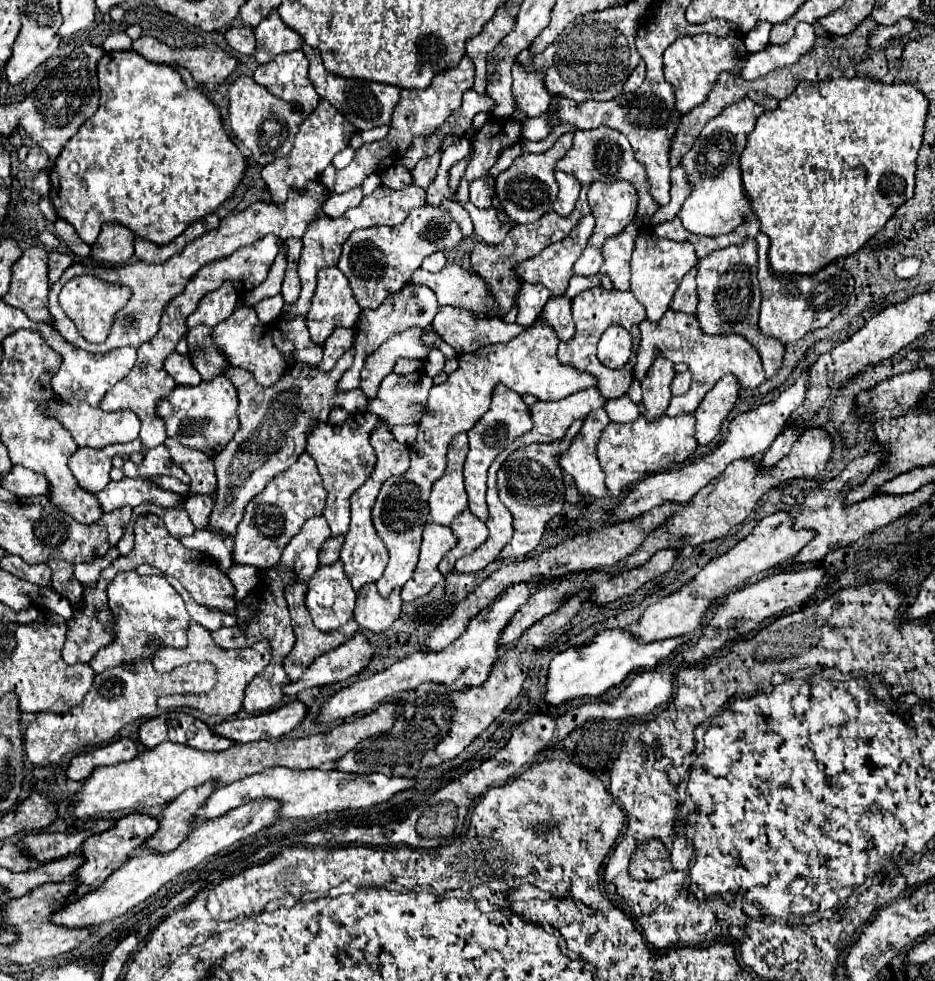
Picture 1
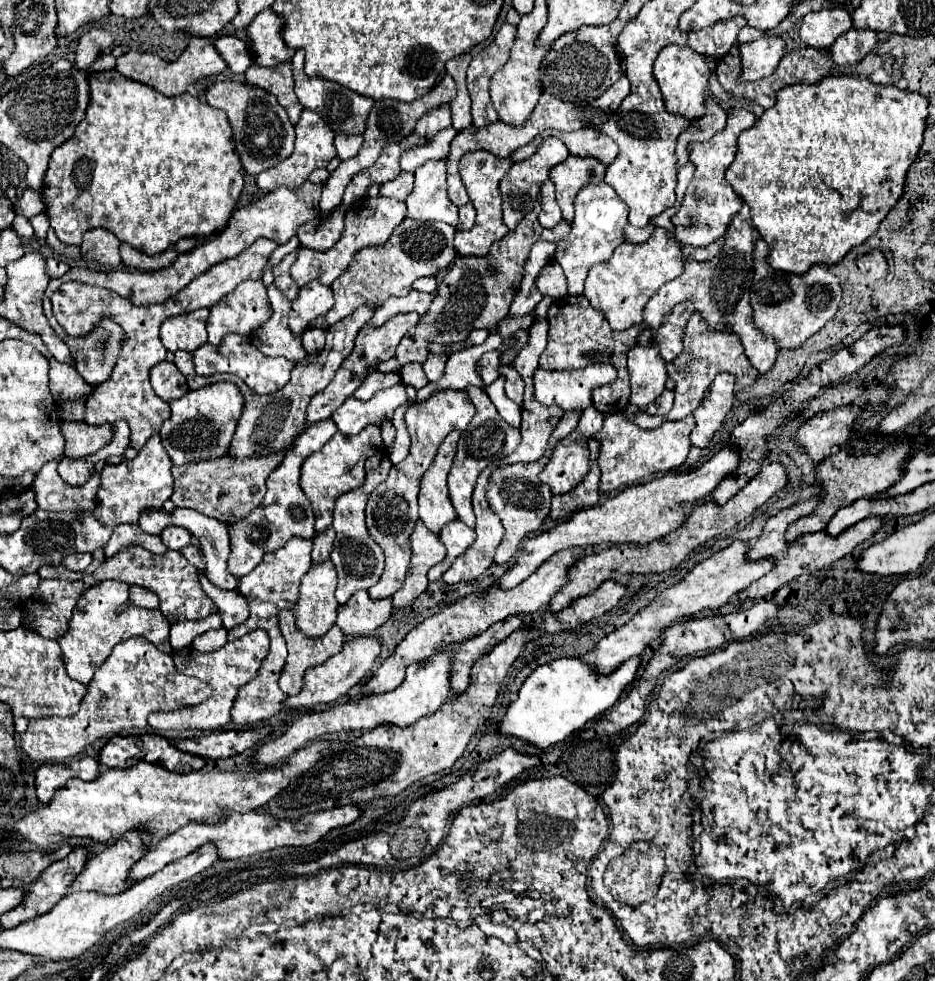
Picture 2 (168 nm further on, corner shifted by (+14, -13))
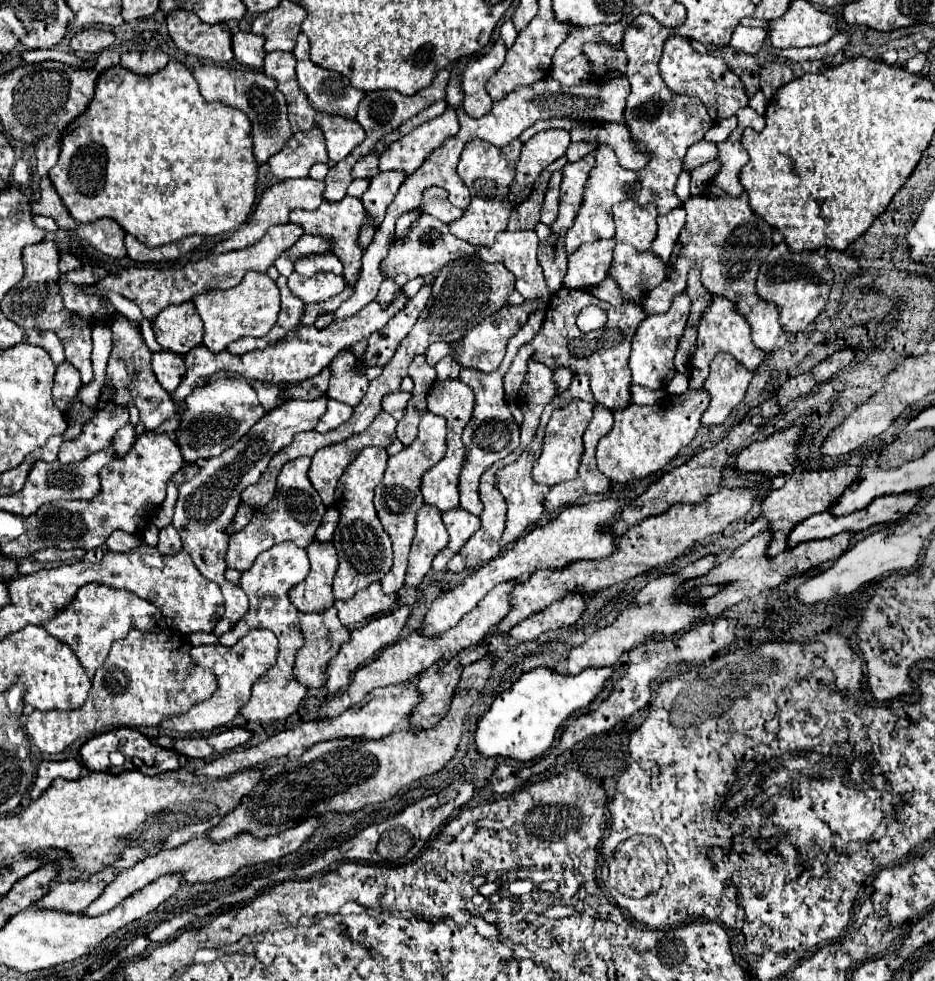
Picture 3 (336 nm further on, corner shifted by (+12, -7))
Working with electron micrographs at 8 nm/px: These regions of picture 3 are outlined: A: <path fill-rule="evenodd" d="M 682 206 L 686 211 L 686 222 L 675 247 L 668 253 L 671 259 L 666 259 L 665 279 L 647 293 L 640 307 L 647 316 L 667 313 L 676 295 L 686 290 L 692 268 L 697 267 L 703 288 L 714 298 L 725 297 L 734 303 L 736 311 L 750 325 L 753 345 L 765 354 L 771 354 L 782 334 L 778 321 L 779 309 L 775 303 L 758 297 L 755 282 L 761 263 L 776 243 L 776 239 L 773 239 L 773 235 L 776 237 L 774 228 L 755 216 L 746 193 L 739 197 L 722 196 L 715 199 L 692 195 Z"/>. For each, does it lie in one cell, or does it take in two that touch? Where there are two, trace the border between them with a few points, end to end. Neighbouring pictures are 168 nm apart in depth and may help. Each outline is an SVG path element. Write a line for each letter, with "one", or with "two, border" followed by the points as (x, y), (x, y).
A: one

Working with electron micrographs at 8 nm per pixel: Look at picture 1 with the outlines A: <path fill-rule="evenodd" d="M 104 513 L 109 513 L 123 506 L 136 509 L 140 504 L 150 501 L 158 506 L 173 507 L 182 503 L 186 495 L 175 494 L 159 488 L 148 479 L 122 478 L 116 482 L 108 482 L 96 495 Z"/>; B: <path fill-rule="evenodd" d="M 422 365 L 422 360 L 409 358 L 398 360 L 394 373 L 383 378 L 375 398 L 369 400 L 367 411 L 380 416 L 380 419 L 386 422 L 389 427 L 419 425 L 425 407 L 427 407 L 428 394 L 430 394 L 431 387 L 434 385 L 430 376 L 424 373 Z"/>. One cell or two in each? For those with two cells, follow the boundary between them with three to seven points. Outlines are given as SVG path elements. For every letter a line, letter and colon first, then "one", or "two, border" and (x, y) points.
A: one
B: two, border (421, 369), (403, 374), (393, 373)

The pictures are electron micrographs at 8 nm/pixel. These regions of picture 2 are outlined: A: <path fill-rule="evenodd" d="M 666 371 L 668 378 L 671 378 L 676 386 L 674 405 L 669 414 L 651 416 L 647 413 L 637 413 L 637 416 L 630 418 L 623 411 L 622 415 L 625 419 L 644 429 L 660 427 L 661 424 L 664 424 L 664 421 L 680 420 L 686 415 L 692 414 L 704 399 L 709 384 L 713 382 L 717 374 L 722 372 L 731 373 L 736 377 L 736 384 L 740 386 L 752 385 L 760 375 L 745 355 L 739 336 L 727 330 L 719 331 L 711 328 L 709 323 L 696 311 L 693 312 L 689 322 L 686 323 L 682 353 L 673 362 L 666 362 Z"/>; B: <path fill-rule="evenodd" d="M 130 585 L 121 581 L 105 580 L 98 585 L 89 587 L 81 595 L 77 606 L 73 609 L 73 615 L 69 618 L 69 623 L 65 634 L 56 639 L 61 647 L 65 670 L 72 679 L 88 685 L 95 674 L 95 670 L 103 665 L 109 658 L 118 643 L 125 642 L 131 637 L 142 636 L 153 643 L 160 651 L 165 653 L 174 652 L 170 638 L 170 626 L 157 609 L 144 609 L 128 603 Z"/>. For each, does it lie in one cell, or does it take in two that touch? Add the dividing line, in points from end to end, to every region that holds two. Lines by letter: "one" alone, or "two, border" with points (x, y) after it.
A: one
B: one

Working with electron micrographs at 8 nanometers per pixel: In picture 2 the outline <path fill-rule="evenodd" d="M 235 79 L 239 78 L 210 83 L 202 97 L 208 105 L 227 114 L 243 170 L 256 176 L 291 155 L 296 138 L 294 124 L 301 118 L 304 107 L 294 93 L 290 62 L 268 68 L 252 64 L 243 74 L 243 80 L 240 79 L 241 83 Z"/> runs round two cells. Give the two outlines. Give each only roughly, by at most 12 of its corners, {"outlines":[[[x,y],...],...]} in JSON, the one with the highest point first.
{"outlines":[[[290,62],[252,64],[242,76],[275,95],[293,124],[304,107]],[[241,79],[202,97],[227,114],[243,170],[291,155],[296,138],[275,95]]]}

